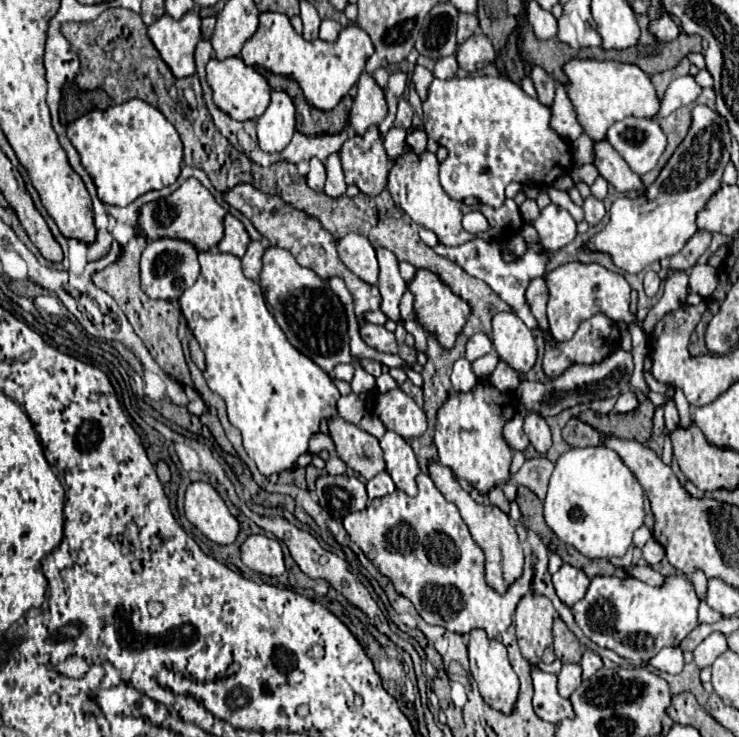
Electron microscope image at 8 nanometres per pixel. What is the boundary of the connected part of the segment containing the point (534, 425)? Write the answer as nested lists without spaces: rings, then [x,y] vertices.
[[[528,411],[526,417],[524,417],[524,431],[530,439],[530,443],[534,445],[534,449],[538,453],[546,453],[550,447],[552,447],[552,433],[550,433],[550,427],[546,423],[544,417],[540,417],[538,413],[532,413]]]

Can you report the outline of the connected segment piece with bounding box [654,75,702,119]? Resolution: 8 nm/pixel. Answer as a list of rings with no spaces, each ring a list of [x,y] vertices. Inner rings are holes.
[[[678,77],[670,83],[670,87],[666,89],[664,97],[660,97],[660,113],[656,113],[654,119],[660,119],[660,117],[668,117],[668,113],[676,111],[678,107],[684,107],[684,105],[690,105],[696,101],[696,97],[700,95],[702,87],[690,77]]]

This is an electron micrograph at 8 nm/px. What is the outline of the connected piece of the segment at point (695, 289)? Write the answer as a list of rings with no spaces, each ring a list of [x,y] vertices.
[[[696,263],[690,271],[690,293],[698,293],[708,299],[718,285],[716,269],[708,263]]]

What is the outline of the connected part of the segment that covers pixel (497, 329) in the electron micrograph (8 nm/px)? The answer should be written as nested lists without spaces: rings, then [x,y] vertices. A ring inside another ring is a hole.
[[[496,313],[492,319],[492,343],[498,357],[520,377],[536,363],[536,343],[532,331],[516,313]]]

